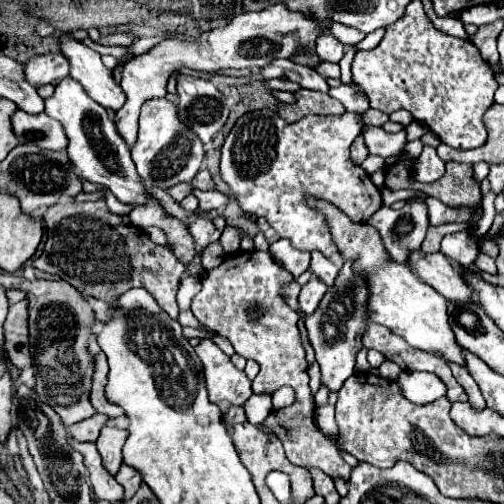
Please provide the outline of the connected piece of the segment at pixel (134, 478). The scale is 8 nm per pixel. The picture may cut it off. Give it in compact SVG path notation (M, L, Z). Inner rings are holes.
M123 464L121 468L125 468L125 470L119 470L119 484L123 484L125 500L129 500L137 492L137 488L141 486L141 474L127 464ZM127 468L131 468L131 470L127 470Z

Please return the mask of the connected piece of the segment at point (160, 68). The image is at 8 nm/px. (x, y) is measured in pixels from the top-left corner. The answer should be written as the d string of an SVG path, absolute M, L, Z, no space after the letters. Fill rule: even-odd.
M267 6L261 12L235 14L223 28L201 32L195 40L165 40L151 52L137 56L122 68L120 86L127 96L125 106L115 114L115 128L125 140L127 148L135 144L138 134L138 119L143 100L151 96L167 96L169 74L181 66L205 72L217 72L225 68L263 68L275 58L289 58L299 48L315 50L315 40L323 34L329 22L309 20L303 14L289 12L285 6Z

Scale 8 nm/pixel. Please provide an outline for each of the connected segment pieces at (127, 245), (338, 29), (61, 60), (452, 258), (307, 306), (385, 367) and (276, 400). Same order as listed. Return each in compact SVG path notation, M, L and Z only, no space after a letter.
M105 200L53 204L43 220L47 224L47 242L43 254L33 262L35 268L67 280L81 294L103 300L111 308L117 308L119 294L131 288L145 288L177 320L179 306L175 294L185 266L179 264L167 246L157 246L139 228L125 226L119 216L109 212Z
M331 24L327 30L325 30L327 34L331 32L335 38L339 38L343 44L347 44L347 46L351 46L351 44L359 44L363 38L365 38L365 34L359 34L359 30L355 30L355 28L347 28L347 26L339 26L339 24Z
M59 52L35 56L29 60L29 64L25 64L25 78L33 86L49 84L51 80L67 78L67 76L69 76L67 58L65 58L65 54L59 54Z
M467 232L449 234L441 242L441 252L449 258L449 262L459 262L459 266L475 264L477 250L477 238Z
M311 278L311 280L301 288L301 294L299 294L301 310L303 310L307 316L313 314L325 292L327 292L327 284L321 282L319 278Z
M385 360L385 362L379 366L379 372L381 372L383 378L387 378L387 380L395 380L395 378L401 374L401 368L399 368L395 362Z
M279 388L277 392L273 392L273 408L283 408L289 406L291 402L295 402L295 390L293 388Z

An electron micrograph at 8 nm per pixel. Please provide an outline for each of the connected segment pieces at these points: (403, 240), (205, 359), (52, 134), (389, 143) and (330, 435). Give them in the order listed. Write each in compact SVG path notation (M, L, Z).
M407 204L401 210L385 208L385 214L373 214L367 222L385 238L385 250L393 262L407 264L409 254L421 250L421 242L429 228L427 208L423 204Z
M211 338L201 340L195 352L201 358L203 368L205 368L209 400L219 406L225 406L225 404L243 406L245 400L253 394L251 380L245 376L245 372L237 370L231 358L223 354L213 344Z
M11 114L11 130L19 142L31 142L43 150L61 150L67 146L67 136L61 132L59 122L49 118L47 114Z
M365 126L363 128L363 136L365 136L365 144L369 154L373 156L397 156L399 150L405 146L405 132L397 132L397 134L389 134L383 128L375 128L375 126Z
M328 403L317 407L314 422L328 440L331 441L338 435L339 430L335 421L335 406Z

